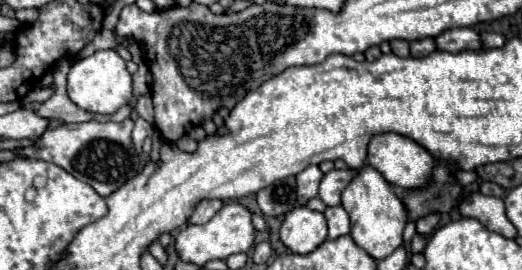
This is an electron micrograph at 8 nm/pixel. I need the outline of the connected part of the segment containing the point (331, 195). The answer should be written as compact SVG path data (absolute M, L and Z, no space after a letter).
M332 170L324 176L324 180L320 182L320 198L326 206L338 206L340 204L340 194L342 190L358 176L358 170Z

